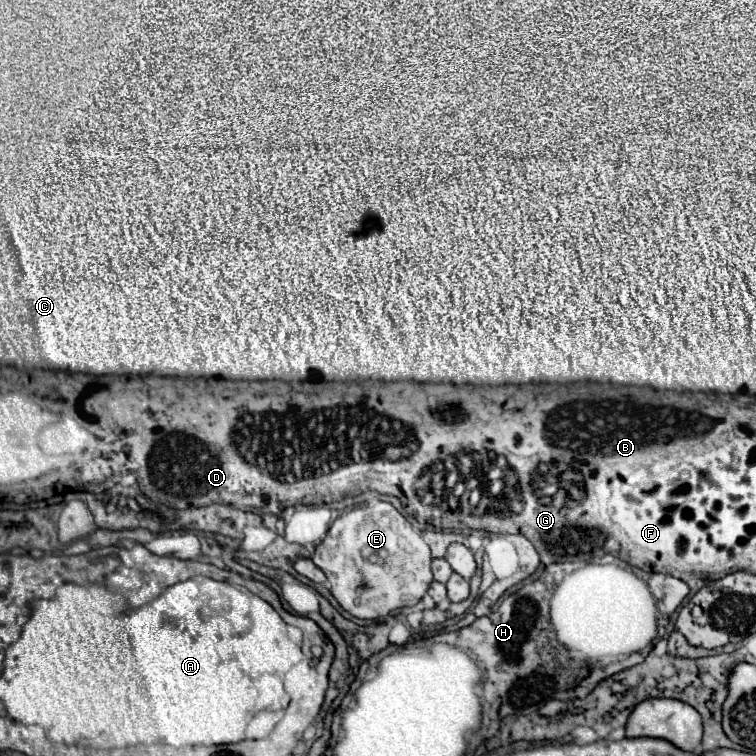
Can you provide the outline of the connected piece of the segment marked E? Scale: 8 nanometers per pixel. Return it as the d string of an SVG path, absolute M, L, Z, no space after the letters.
M376 502L372 506L354 508L338 516L332 528L328 530L326 538L316 546L312 562L326 574L328 588L338 600L338 604L346 612L362 620L376 620L380 616L388 616L392 610L418 604L432 584L432 558L428 544L422 540L420 534L414 532L412 524L388 502Z

